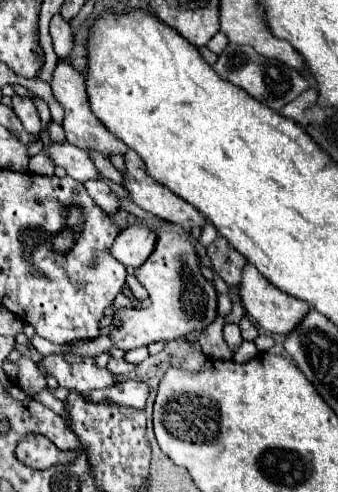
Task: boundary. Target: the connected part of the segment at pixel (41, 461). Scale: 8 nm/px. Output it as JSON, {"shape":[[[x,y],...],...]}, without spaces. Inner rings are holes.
{"shape":[[[26,434],[16,446],[16,456],[20,462],[24,462],[30,468],[72,464],[78,458],[74,450],[64,450],[64,452],[60,452],[58,448],[54,450],[54,444],[38,434]]]}

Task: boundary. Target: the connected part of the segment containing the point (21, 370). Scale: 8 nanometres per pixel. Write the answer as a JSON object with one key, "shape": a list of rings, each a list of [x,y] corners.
{"shape":[[[20,358],[16,366],[18,366],[18,386],[22,390],[30,390],[32,396],[46,390],[46,378],[38,372],[36,364],[30,358]]]}

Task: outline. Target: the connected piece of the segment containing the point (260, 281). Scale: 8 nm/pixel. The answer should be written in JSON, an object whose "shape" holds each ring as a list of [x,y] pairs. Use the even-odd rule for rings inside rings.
{"shape":[[[248,264],[248,268],[244,268],[244,280],[240,284],[240,298],[244,302],[244,308],[248,310],[248,314],[252,318],[256,318],[256,322],[270,334],[280,334],[280,336],[288,336],[308,314],[310,306],[304,300],[298,300],[294,296],[284,294],[282,290],[274,288],[252,264]]]}

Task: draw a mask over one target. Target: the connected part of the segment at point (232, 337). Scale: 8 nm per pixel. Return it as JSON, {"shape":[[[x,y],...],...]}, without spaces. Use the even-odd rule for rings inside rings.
{"shape":[[[226,324],[224,326],[224,340],[228,344],[228,348],[234,352],[238,350],[238,346],[242,344],[242,336],[240,336],[240,328],[238,324]]]}

